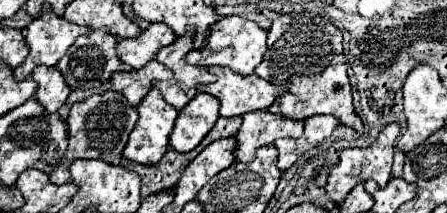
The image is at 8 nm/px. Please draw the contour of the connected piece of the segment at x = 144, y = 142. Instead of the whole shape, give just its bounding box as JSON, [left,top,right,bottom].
[122,88,178,164]

